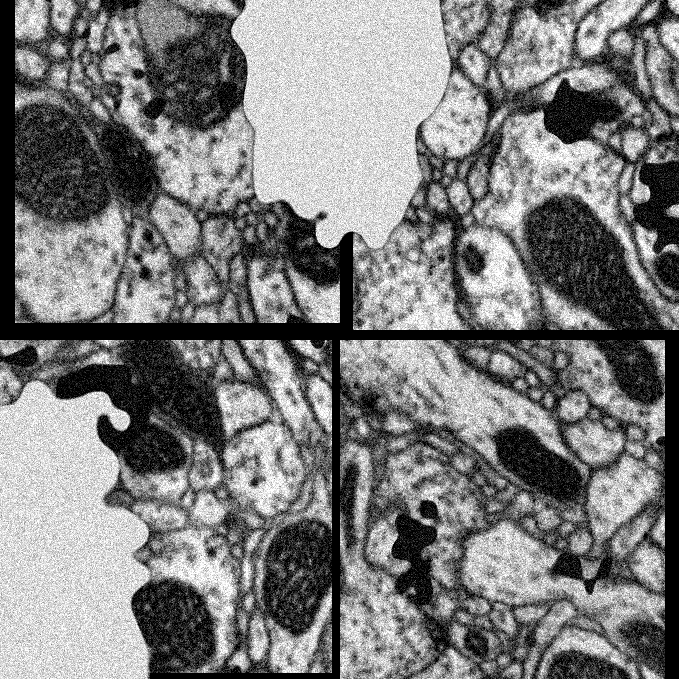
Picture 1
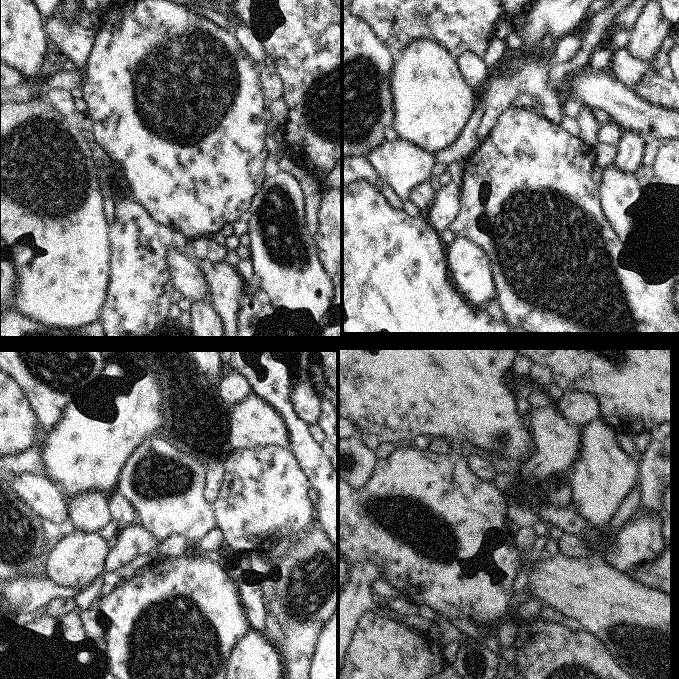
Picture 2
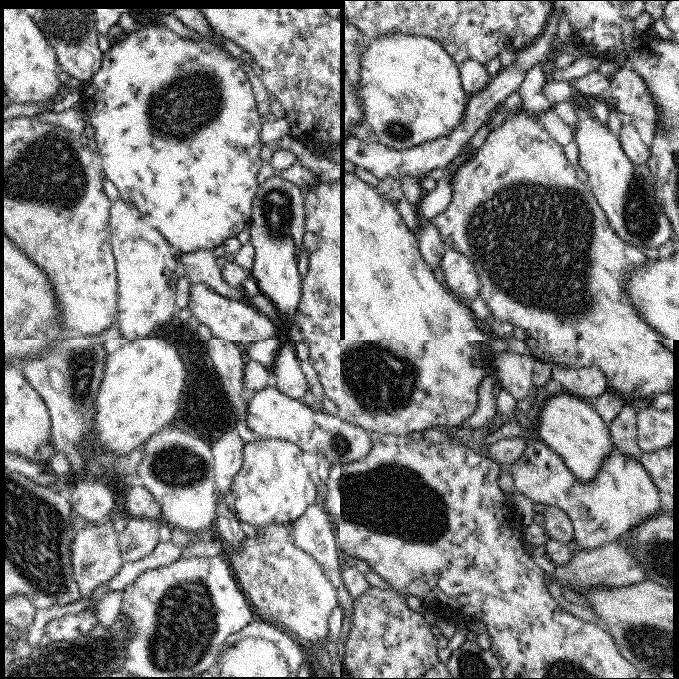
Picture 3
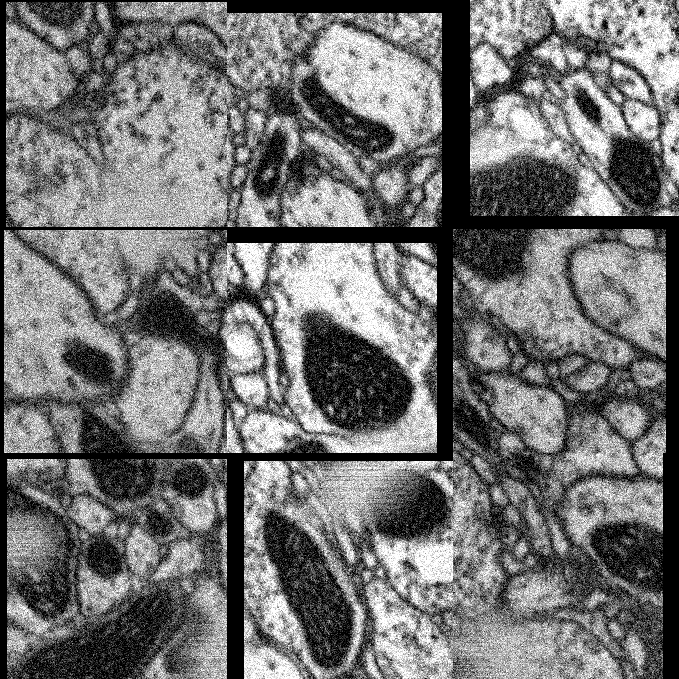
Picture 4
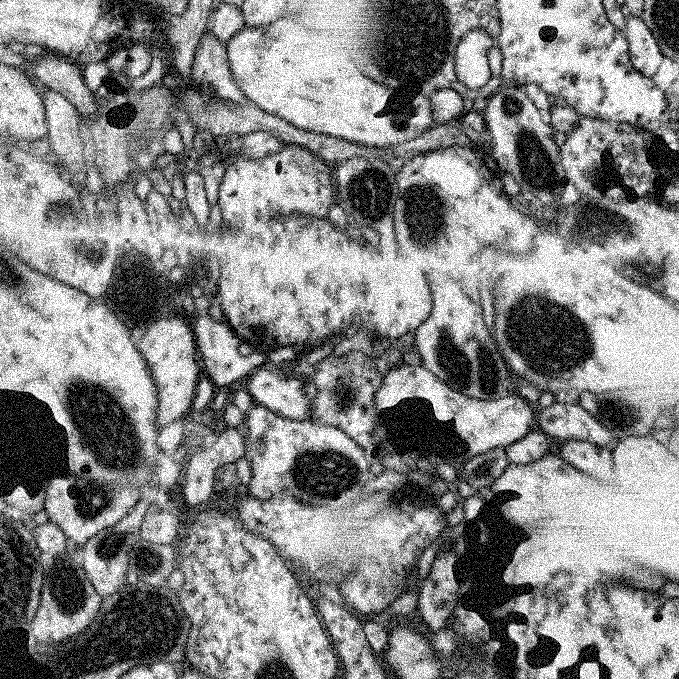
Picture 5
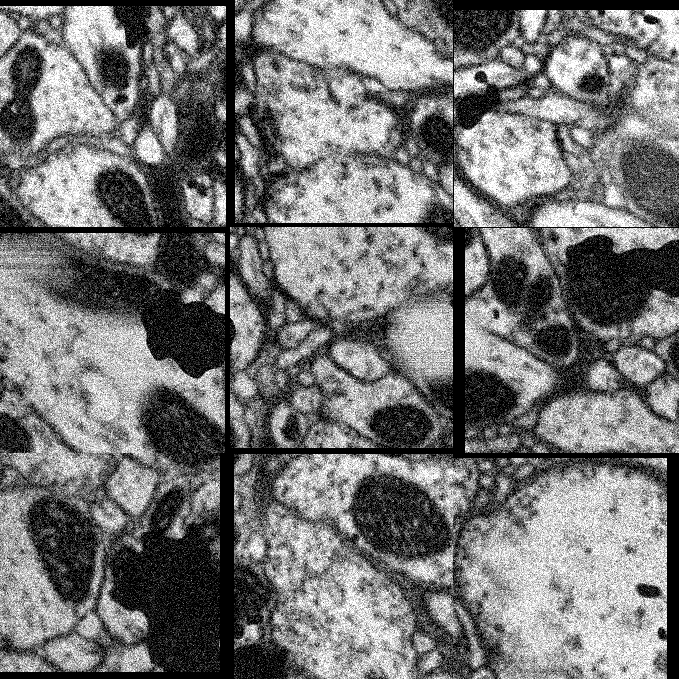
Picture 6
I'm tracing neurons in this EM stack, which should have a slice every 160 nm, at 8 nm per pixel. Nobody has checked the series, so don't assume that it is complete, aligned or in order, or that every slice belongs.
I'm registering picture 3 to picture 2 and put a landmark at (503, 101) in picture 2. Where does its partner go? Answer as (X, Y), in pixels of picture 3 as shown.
(504, 110)

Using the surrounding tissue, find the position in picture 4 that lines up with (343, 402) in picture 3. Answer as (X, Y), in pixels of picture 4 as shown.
(334, 420)

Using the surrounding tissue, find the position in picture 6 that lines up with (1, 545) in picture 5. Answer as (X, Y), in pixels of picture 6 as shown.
(58, 513)

